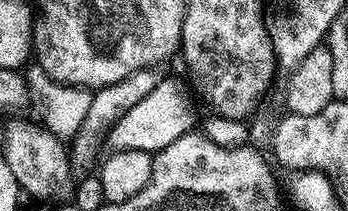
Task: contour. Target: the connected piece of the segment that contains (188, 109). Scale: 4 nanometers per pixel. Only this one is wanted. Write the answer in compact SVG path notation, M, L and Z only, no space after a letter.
M170 76L163 78L147 98L132 106L109 128L106 135L108 150L144 150L153 154L168 147L176 138L182 137L195 127L196 108L192 98L194 99L191 87L184 80L182 82Z

